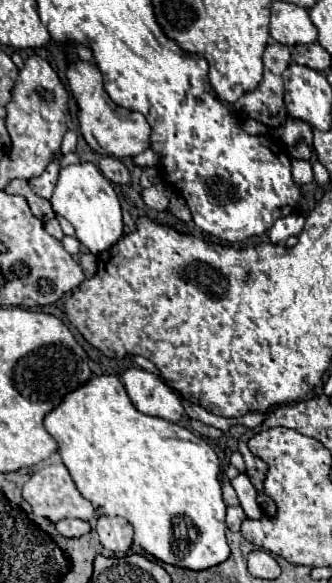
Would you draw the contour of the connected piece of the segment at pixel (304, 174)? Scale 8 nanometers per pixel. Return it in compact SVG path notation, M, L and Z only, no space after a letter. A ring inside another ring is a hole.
M299 159L299 161L297 161L297 169L293 169L293 179L295 179L299 185L311 183L311 181L313 181L313 169L311 169L311 163Z

